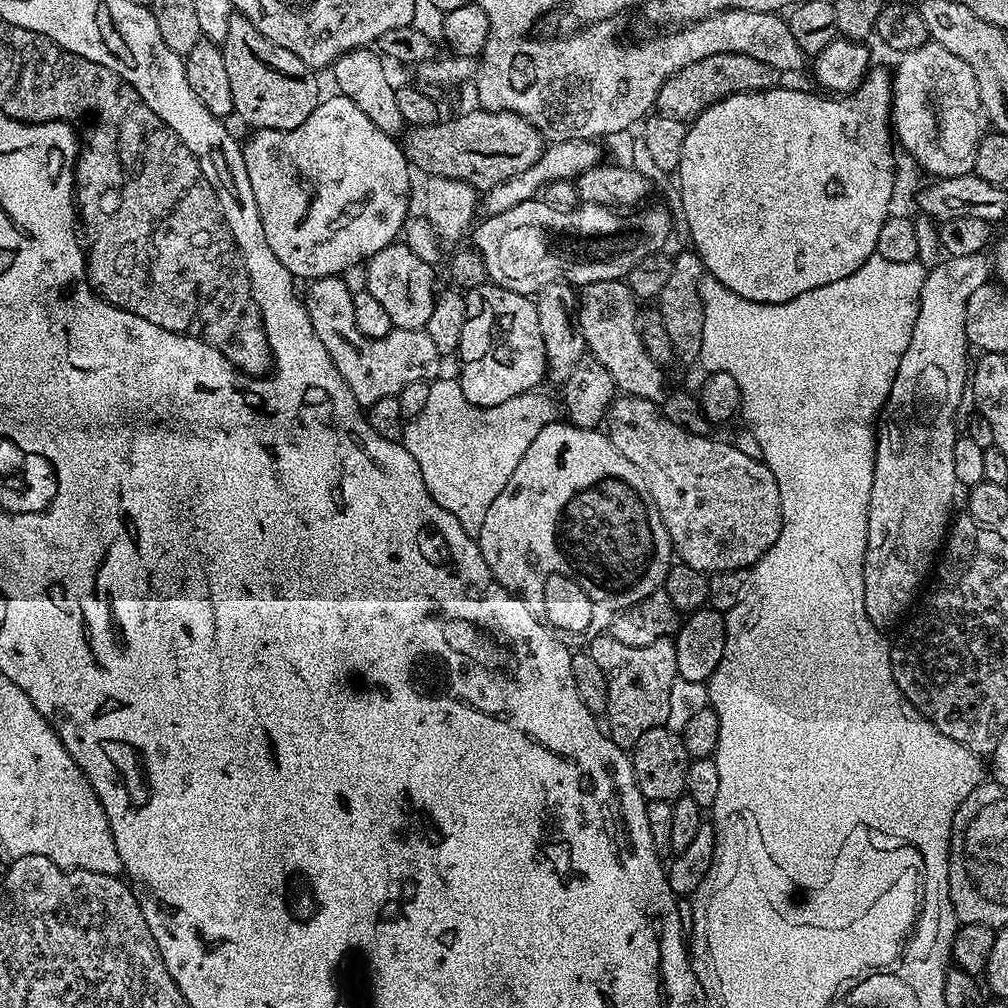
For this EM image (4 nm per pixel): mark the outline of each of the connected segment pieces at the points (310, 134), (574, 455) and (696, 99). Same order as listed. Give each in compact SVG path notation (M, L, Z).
M332 94L329 100L328 97L321 99L318 107L310 114L310 118L306 118L306 122L302 122L302 126L294 130L283 132L261 128L253 131L251 135L248 141L246 139L243 141L242 147L246 174L250 178L250 190L254 190L254 202L258 202L258 218L262 218L262 234L266 234L266 242L270 242L270 250L274 250L274 258L278 258L278 262L286 266L291 276L299 279L301 276L304 282L320 280L324 276L340 276L350 266L364 264L371 256L378 254L378 250L397 243L410 216L410 211L408 212L410 165L408 159L404 157L403 147L397 141L395 144L392 141L395 139L389 133L378 130L378 126L374 126L374 122L370 122L370 118L366 118L366 114L362 114L362 110L358 110L358 106L350 102L350 98Z
M567 422L547 424L538 433L538 438L530 442L530 450L522 454L522 462L518 462L514 474L510 474L510 482L502 486L502 494L498 494L494 502L490 502L490 510L486 510L486 519L482 522L478 543L482 550L482 558L486 558L486 566L490 566L492 577L509 592L524 600L530 614L534 614L538 622L542 622L553 632L563 634L565 637L577 636L581 642L592 640L595 636L605 635L608 631L608 623L619 612L634 606L634 602L642 602L642 598L661 591L667 572L674 563L670 534L666 534L666 526L662 526L662 518L654 506L654 498L650 498L646 478L642 478L638 466L634 466L630 458L620 453L612 439L603 431L595 428L579 428Z
M738 54L711 55L710 58L702 58L702 62L694 62L694 66L686 66L686 70L678 70L678 74L671 76L658 94L656 108L665 116L691 122L701 116L711 104L728 96L739 92L764 92L768 88L777 87L777 84L778 73L757 60L749 60Z

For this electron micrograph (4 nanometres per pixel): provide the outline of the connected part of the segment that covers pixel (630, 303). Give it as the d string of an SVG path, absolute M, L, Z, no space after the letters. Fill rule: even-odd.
M607 280L606 282L594 282L593 284L583 285L582 291L578 296L578 331L584 338L584 347L597 360L610 370L610 378L614 378L617 389L621 393L629 396L637 396L643 400L652 400L659 404L661 412L670 422L682 426L682 430L690 430L690 434L699 436L712 436L714 425L708 421L706 414L700 409L700 401L695 395L688 392L668 392L664 385L665 369L657 365L646 346L643 345L641 336L641 321L638 319L637 301L634 299L631 290L624 280Z

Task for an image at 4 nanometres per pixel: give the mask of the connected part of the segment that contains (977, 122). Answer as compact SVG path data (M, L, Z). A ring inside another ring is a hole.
M929 42L899 57L892 77L892 119L895 139L929 172L929 177L967 176L974 166L974 150L986 131L986 117L970 66L945 47Z

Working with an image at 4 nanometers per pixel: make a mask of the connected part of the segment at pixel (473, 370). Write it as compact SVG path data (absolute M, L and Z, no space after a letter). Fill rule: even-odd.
M491 282L471 289L466 299L471 315L466 326L462 326L458 353L462 394L466 394L474 406L489 408L506 402L506 398L539 389L540 383L545 383L548 363L535 299L499 288Z

